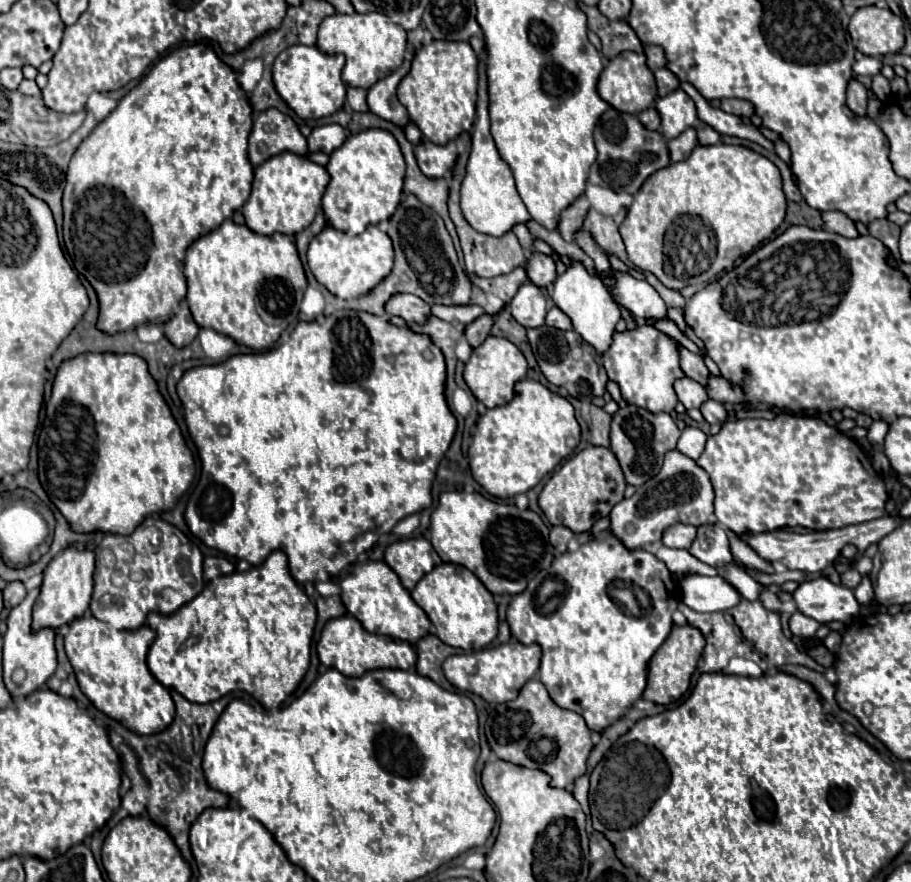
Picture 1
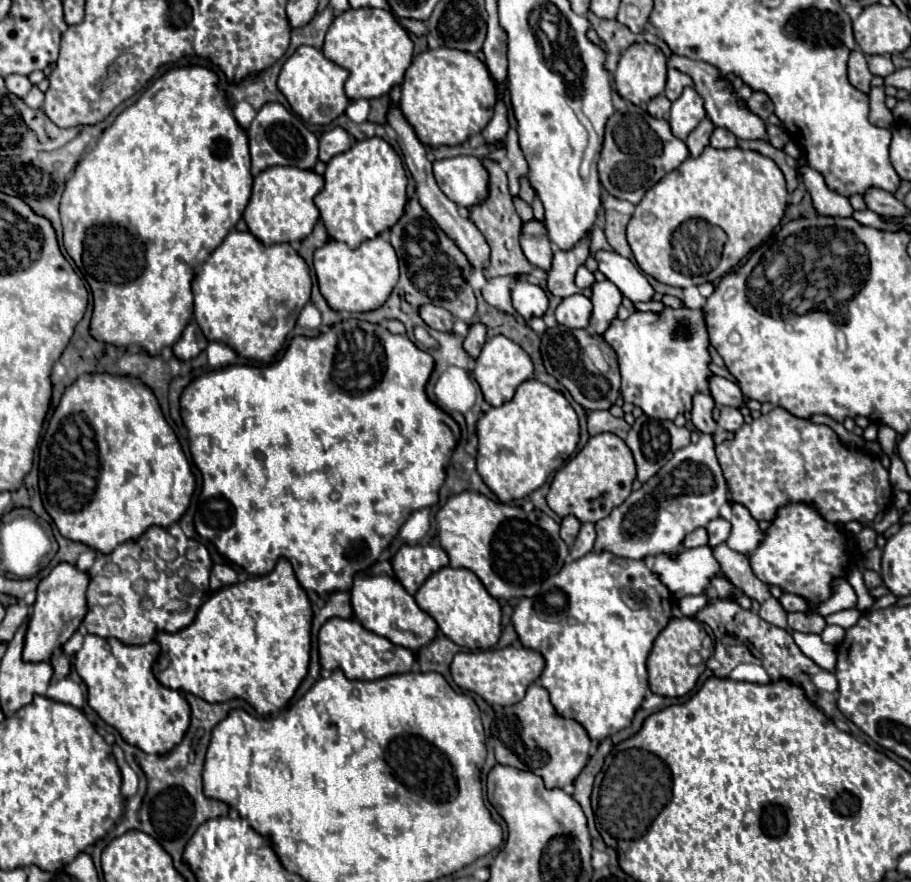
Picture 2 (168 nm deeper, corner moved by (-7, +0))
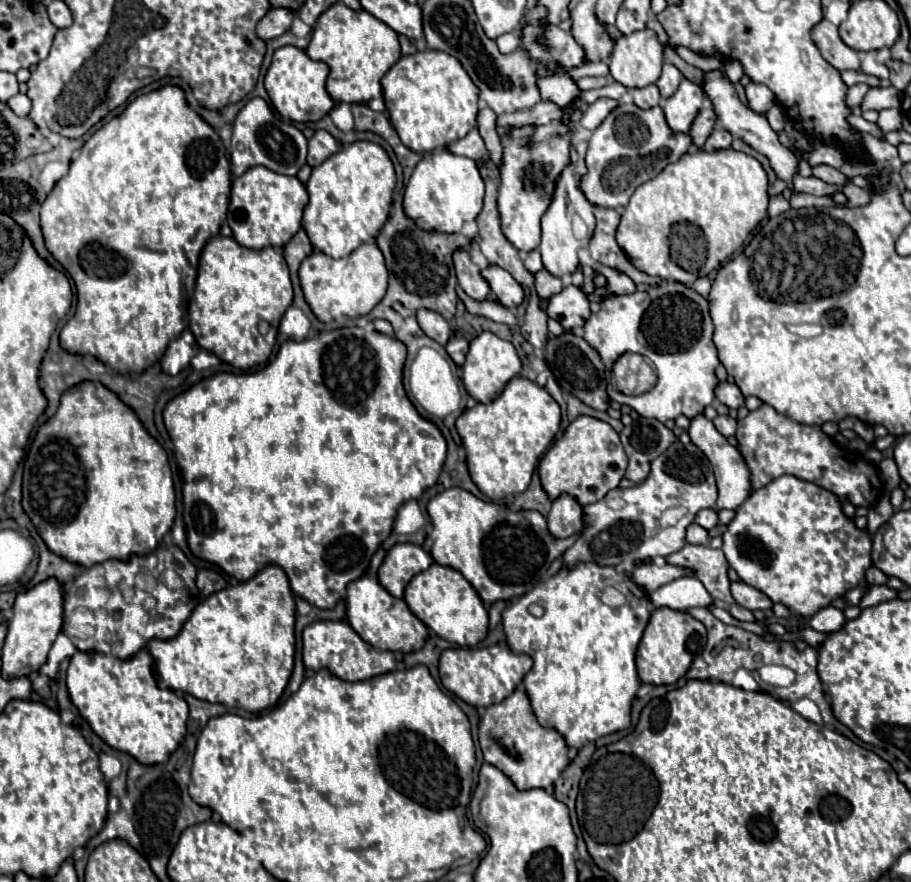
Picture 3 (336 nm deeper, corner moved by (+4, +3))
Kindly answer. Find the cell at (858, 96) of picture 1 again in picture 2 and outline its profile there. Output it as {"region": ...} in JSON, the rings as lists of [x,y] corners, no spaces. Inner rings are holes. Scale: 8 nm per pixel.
{"region":[[[854,48],[848,56],[848,78],[850,78],[850,84],[856,86],[858,90],[862,92],[870,92],[870,80],[872,80],[872,74],[868,70],[868,60],[866,56]]]}

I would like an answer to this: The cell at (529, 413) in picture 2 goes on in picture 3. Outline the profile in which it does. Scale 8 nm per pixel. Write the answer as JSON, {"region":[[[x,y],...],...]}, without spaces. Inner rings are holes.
{"region":[[[521,375],[513,377],[495,401],[487,405],[477,403],[473,409],[463,411],[455,425],[467,451],[467,467],[473,483],[493,501],[523,493],[529,487],[541,455],[555,439],[559,423],[561,409],[557,401],[545,387]]]}

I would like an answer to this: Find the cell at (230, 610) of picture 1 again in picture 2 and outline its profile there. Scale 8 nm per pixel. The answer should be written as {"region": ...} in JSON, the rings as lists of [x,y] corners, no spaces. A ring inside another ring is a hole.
{"region":[[[278,560],[276,568],[266,576],[256,576],[244,584],[218,590],[198,610],[194,624],[176,634],[160,632],[156,642],[162,654],[154,666],[156,678],[172,690],[190,692],[206,702],[226,702],[232,698],[248,702],[258,714],[276,714],[294,696],[304,680],[310,662],[310,624],[312,608],[304,588],[298,584],[288,560]]]}

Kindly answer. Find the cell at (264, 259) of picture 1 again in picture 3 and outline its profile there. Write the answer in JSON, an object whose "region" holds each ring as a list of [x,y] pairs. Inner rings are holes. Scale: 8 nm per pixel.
{"region":[[[215,235],[201,253],[195,291],[189,303],[189,329],[195,335],[199,347],[215,353],[221,361],[237,369],[251,369],[253,365],[265,363],[273,351],[281,317],[293,303],[291,277],[283,265],[287,263],[283,255],[275,251],[275,247],[263,247],[255,251],[239,245],[233,237]]]}

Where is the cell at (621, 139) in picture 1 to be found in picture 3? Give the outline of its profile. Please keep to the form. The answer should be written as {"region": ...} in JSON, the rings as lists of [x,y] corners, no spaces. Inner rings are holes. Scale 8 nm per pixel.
{"region":[[[621,103],[603,119],[589,139],[585,153],[587,175],[581,179],[581,189],[585,189],[585,197],[593,205],[611,209],[625,207],[641,183],[659,175],[669,163],[675,163],[683,153],[687,153],[689,147],[689,135],[673,133],[661,107],[643,111],[635,103]]]}

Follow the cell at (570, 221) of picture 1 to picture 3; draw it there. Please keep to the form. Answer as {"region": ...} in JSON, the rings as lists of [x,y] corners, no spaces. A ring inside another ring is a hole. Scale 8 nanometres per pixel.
{"region":[[[541,269],[535,273],[535,291],[541,299],[549,299],[551,295],[559,293],[563,289],[561,277],[551,275],[547,269]]]}

